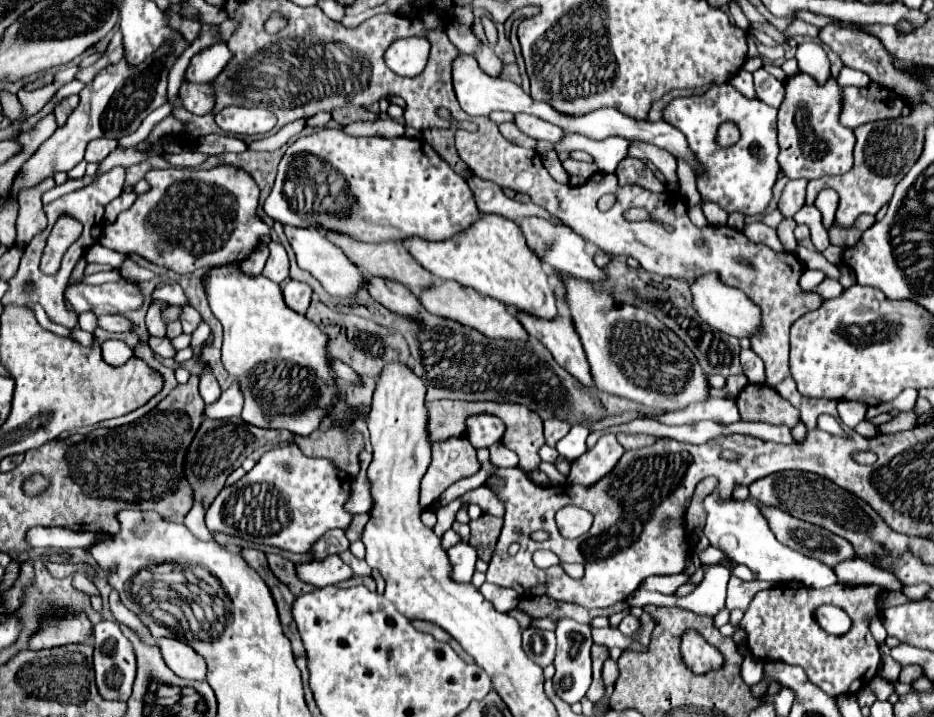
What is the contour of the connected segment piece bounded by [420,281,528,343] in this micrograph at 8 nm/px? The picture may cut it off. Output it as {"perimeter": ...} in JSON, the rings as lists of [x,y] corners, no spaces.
{"perimeter":[[[442,281],[440,285],[430,287],[428,291],[422,291],[420,303],[430,313],[440,315],[442,319],[456,321],[456,323],[460,323],[464,327],[470,327],[470,329],[482,333],[484,337],[506,339],[506,341],[522,341],[522,343],[528,341],[526,329],[520,325],[516,315],[512,315],[512,311],[508,311],[506,307],[500,307],[500,303],[496,303],[494,299],[488,299],[488,297],[484,297],[484,295],[480,295],[480,293],[472,291],[470,287],[464,287],[460,283]]]}

